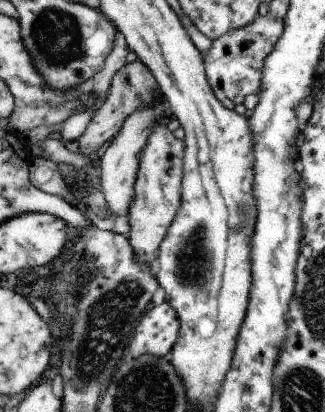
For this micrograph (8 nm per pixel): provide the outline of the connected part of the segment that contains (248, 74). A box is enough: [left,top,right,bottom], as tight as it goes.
[205,13,285,110]

